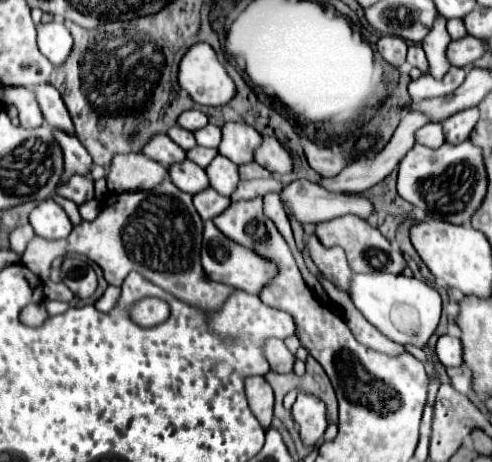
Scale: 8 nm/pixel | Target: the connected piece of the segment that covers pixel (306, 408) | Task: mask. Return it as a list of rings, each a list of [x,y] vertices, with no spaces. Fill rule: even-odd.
[[[299,393],[297,401],[293,403],[293,419],[299,425],[301,439],[307,445],[315,445],[317,439],[321,439],[327,429],[325,403],[315,395]]]

